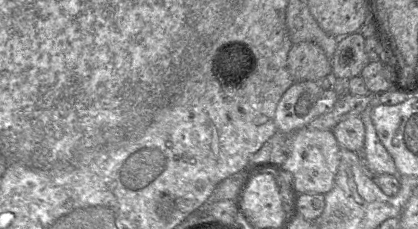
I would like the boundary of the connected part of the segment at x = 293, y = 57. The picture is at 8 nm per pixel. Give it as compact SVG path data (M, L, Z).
M313 42L293 43L288 52L287 64L294 82L327 80L331 77L331 60Z

